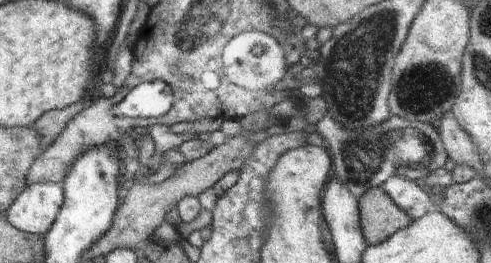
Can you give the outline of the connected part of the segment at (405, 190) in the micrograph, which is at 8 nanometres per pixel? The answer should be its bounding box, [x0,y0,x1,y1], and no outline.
[381,176,433,220]

